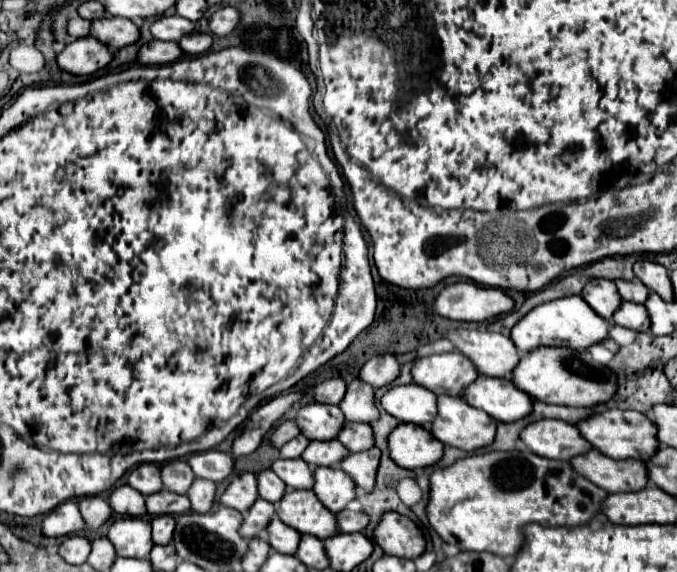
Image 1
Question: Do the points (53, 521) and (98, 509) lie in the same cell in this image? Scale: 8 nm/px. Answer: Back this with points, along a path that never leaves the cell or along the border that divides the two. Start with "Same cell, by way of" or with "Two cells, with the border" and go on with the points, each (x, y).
Two cells, with the border (78, 499), (78, 510), (80, 511), (81, 519), (84, 521), (85, 527)

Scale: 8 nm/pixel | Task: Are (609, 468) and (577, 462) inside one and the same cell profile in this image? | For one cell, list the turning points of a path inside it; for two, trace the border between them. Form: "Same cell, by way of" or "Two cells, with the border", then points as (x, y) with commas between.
Same cell, by way of (593, 468)

